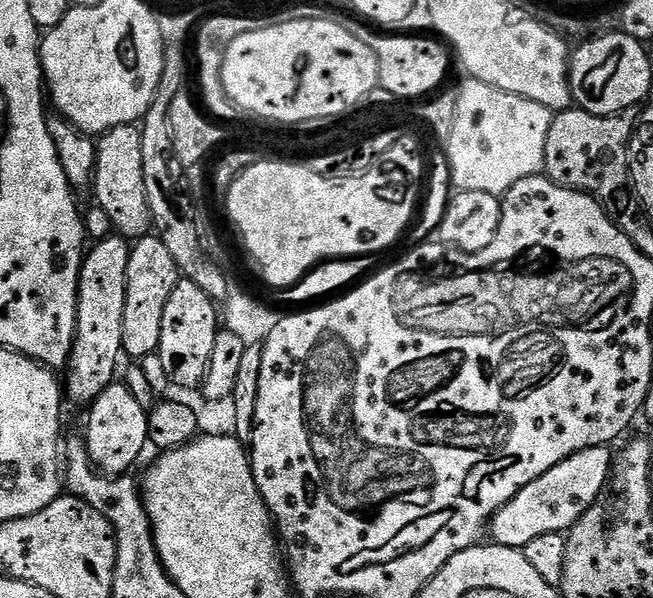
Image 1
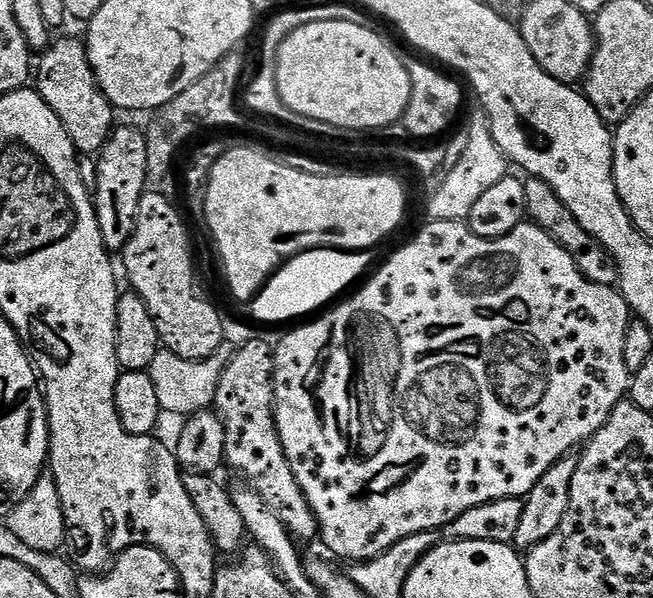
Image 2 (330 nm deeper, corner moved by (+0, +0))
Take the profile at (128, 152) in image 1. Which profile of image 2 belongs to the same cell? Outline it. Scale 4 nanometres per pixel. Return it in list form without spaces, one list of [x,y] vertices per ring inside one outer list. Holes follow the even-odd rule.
[[[83,39],[49,43],[34,68],[34,88],[58,114],[70,142],[80,154],[99,154],[114,131],[113,106],[98,86],[98,78],[88,61],[88,45]]]

